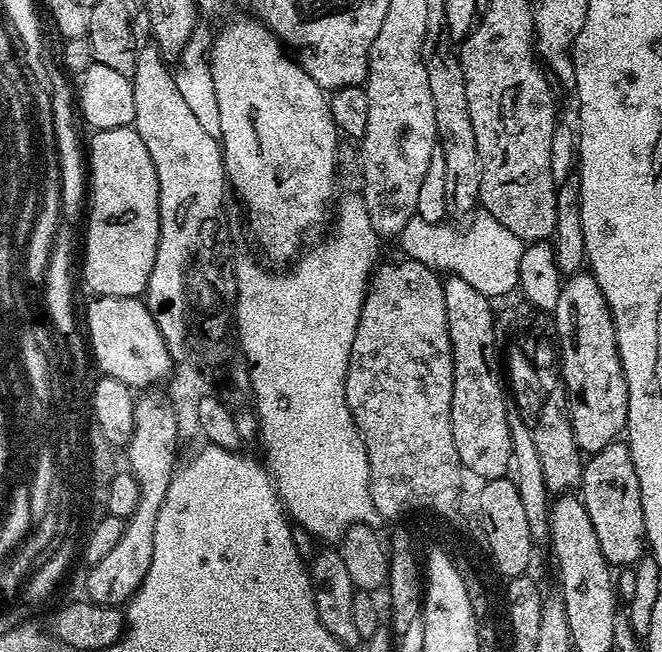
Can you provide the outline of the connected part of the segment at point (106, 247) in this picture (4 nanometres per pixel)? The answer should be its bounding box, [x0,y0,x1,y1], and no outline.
[84,127,160,297]

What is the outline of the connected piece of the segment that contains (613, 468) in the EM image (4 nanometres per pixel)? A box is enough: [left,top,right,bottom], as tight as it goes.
[578,442,646,570]

